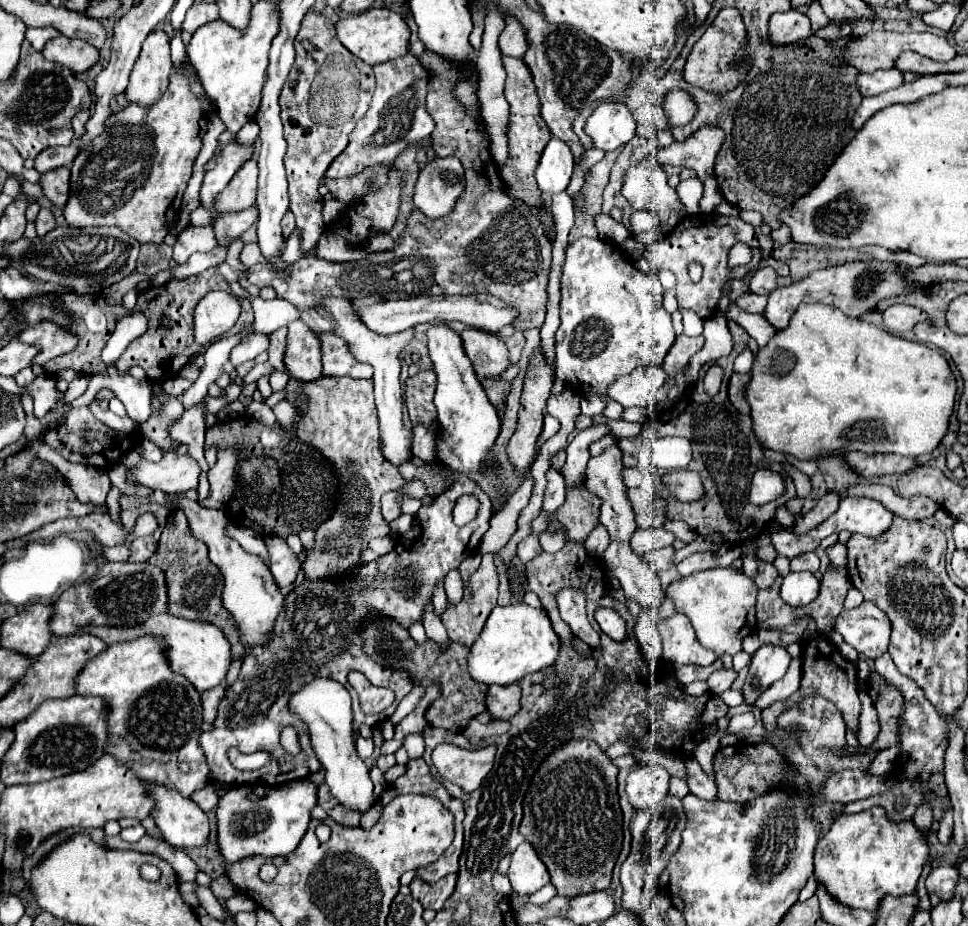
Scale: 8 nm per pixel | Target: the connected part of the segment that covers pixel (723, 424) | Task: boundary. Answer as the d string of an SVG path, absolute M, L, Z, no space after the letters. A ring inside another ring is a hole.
M730 322L728 328L732 334L734 348L728 358L716 360L716 364L720 368L724 368L724 384L720 386L718 394L708 396L702 388L702 376L700 376L700 380L694 384L694 388L686 390L676 404L672 404L668 410L664 410L658 418L648 420L646 430L654 438L688 436L688 440L692 442L692 450L694 450L694 458L688 464L688 470L698 472L702 476L702 482L706 488L706 500L680 504L680 502L672 502L672 498L668 498L670 520L682 520L702 536L718 532L722 536L724 544L740 546L746 540L758 538L766 530L766 526L774 520L776 508L784 506L790 498L796 497L797 494L792 478L785 475L786 494L782 498L778 498L766 506L754 506L748 500L750 480L752 480L754 472L760 470L760 466L770 468L774 472L782 472L782 466L766 460L762 446L758 446L758 440L756 440L754 432L750 430L750 416L742 416L742 414L734 412L734 408L728 400L726 380L730 380L732 362L746 348L746 342L750 338L748 332L744 328L740 328L736 322Z

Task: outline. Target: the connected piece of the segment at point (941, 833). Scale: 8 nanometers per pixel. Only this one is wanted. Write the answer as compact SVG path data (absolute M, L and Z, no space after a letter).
M948 810L948 812L946 812L946 816L942 818L942 822L940 822L940 828L938 828L937 836L938 842L940 842L940 844L948 844L950 836L952 836L952 816L950 816L950 810Z

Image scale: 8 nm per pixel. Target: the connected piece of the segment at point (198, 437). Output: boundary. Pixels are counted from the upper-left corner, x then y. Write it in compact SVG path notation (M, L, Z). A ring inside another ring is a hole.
M198 404L198 406L192 406L190 410L186 410L182 414L182 418L170 428L170 436L174 440L180 440L182 444L188 446L188 454L198 460L200 464L200 474L198 490L198 501L205 500L210 492L210 485L208 481L208 464L206 464L206 458L204 458L204 432L206 432L206 426L204 426L204 408Z

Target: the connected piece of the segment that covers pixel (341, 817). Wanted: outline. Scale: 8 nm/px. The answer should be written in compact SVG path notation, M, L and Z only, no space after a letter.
M336 806L328 812L330 818L334 818L338 824L342 826L360 826L360 816L352 810L346 810L344 806Z

